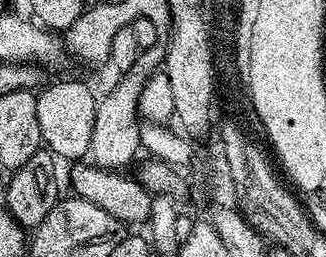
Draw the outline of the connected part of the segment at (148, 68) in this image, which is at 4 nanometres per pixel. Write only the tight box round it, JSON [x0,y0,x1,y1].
[89,40,167,171]

